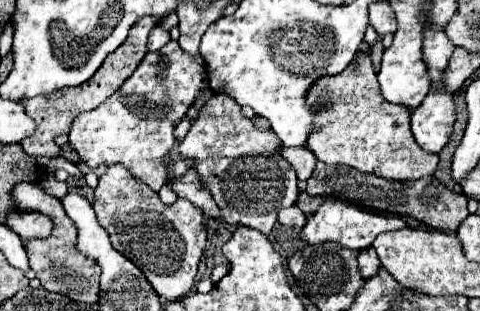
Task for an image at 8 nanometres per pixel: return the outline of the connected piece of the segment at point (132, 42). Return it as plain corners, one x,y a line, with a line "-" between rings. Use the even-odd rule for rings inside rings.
140,18
138,24
134,24
134,28
130,28
130,36
118,48
118,52
114,52
114,56
108,56
106,64
102,64
102,68
86,84
76,86
76,88
60,88
58,92
52,92
46,98
36,96
36,98
24,98
22,100
22,106
24,106
26,114
36,122
34,134
28,136
26,140
20,140
20,144
22,144
22,148
28,156
34,156
34,158
36,156
54,156
56,154
54,136
68,134
70,126
72,126
72,120
80,112
98,108
108,96
112,96
124,84
126,78
132,76
132,72
136,70
136,66
142,62
142,58
148,52
146,50
146,40
148,40
148,34
152,32
152,28
156,26
156,22
158,22
156,18

